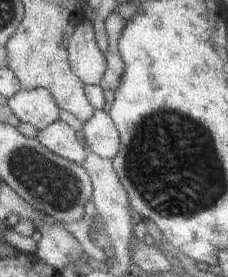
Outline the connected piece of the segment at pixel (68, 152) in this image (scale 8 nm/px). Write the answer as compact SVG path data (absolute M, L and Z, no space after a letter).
M61 119L38 131L36 139L53 154L78 165L85 162L89 153L80 134Z

